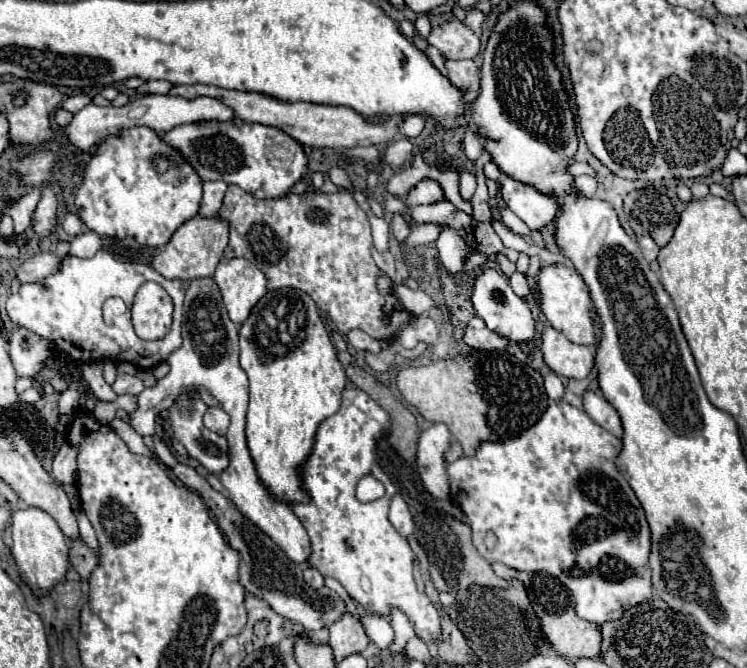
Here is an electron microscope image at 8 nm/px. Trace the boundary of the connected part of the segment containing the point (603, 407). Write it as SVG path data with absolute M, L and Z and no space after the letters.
M586 391L582 395L582 403L584 403L584 411L590 415L594 423L608 429L612 435L622 437L620 415L612 409L612 405L608 405L608 401L602 395L596 395L594 391Z

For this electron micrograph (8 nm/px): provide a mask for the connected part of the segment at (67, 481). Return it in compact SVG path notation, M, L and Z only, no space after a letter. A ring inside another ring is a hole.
M64 443L54 457L52 477L64 485L74 485L74 481L76 481L76 457L78 457L78 447Z

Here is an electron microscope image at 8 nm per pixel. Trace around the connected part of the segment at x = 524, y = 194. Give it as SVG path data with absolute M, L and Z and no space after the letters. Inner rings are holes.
M512 177L500 179L500 197L506 207L516 213L532 231L542 229L552 223L556 217L556 201L552 197L544 197L536 193L530 185L520 185L520 181L512 181Z

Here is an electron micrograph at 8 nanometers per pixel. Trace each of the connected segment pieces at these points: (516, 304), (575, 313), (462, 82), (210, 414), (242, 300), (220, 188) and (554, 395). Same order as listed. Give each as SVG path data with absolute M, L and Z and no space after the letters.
M484 267L476 279L474 279L474 285L472 285L472 305L476 309L476 315L484 319L484 323L488 325L488 329L492 329L494 333L502 335L502 337L508 337L512 343L520 343L520 341L534 341L536 339L536 325L534 325L534 319L532 319L532 313L526 305L524 299L520 299L510 283L508 283L508 277L494 269L494 267Z
M556 263L556 265L544 265L538 273L538 291L540 291L540 309L550 321L554 329L566 335L572 343L580 345L594 345L596 333L594 333L594 317L592 317L592 301L586 283L582 277L568 265Z
M472 59L466 61L444 61L446 71L450 81L466 91L466 101L472 101L476 97L476 89L478 89L478 65Z
M208 409L204 413L204 425L214 433L224 435L228 425L230 425L230 417L228 417L228 413L224 409Z
M244 259L220 261L214 281L220 287L222 301L236 325L242 325L248 319L252 307L266 295L264 273Z
M204 181L202 189L202 203L200 203L200 215L202 217L214 217L222 205L224 193L226 193L226 183L224 181Z
M548 373L544 377L544 387L546 387L548 397L554 399L554 401L558 401L562 397L562 393L564 393L564 385L562 385L562 381L560 381L560 377L556 373Z

